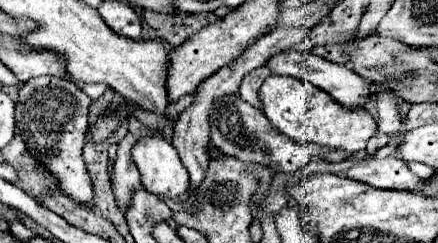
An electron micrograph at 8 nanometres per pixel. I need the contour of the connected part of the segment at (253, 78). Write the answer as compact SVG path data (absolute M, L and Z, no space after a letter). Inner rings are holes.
M262 65L262 67L254 69L252 73L248 73L248 75L242 79L242 85L240 85L240 97L242 97L244 101L248 101L250 105L262 109L262 105L260 105L260 101L258 101L258 89L260 89L260 85L264 83L264 79L270 77L270 75L272 75L272 71L268 71L266 65Z

